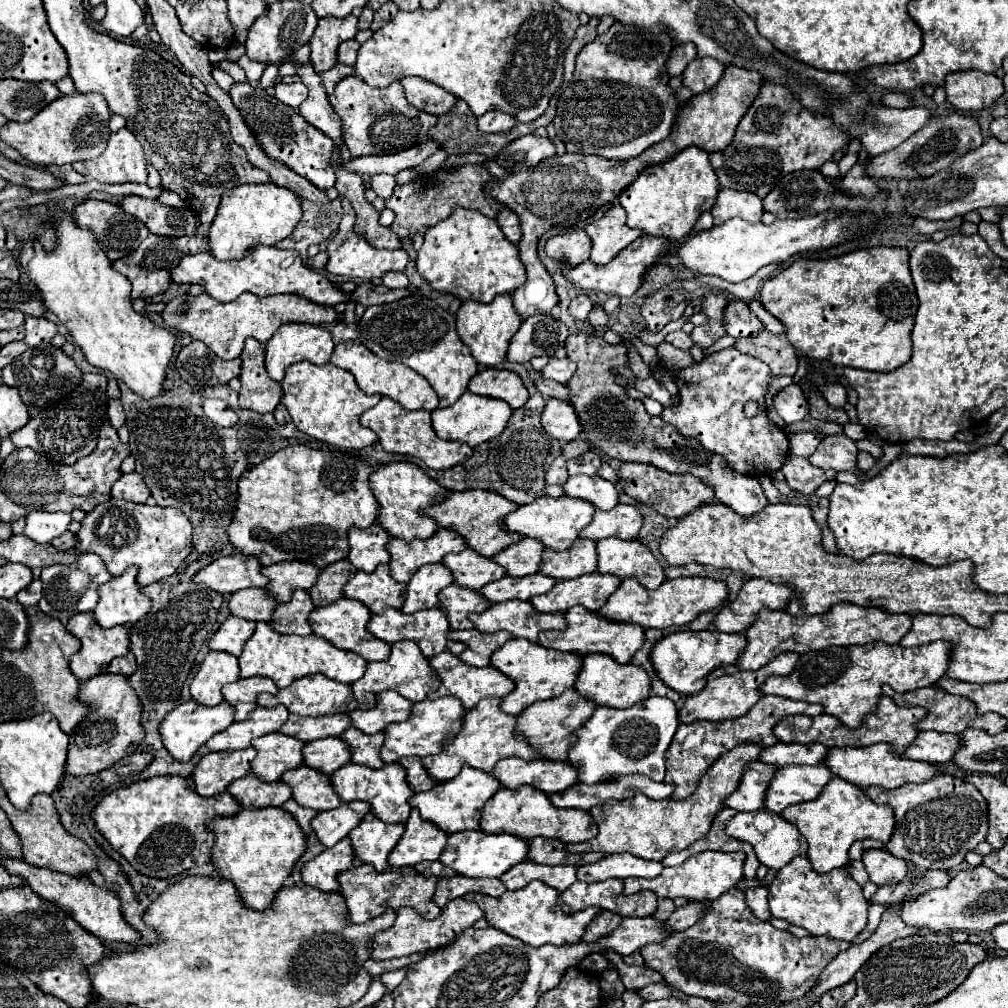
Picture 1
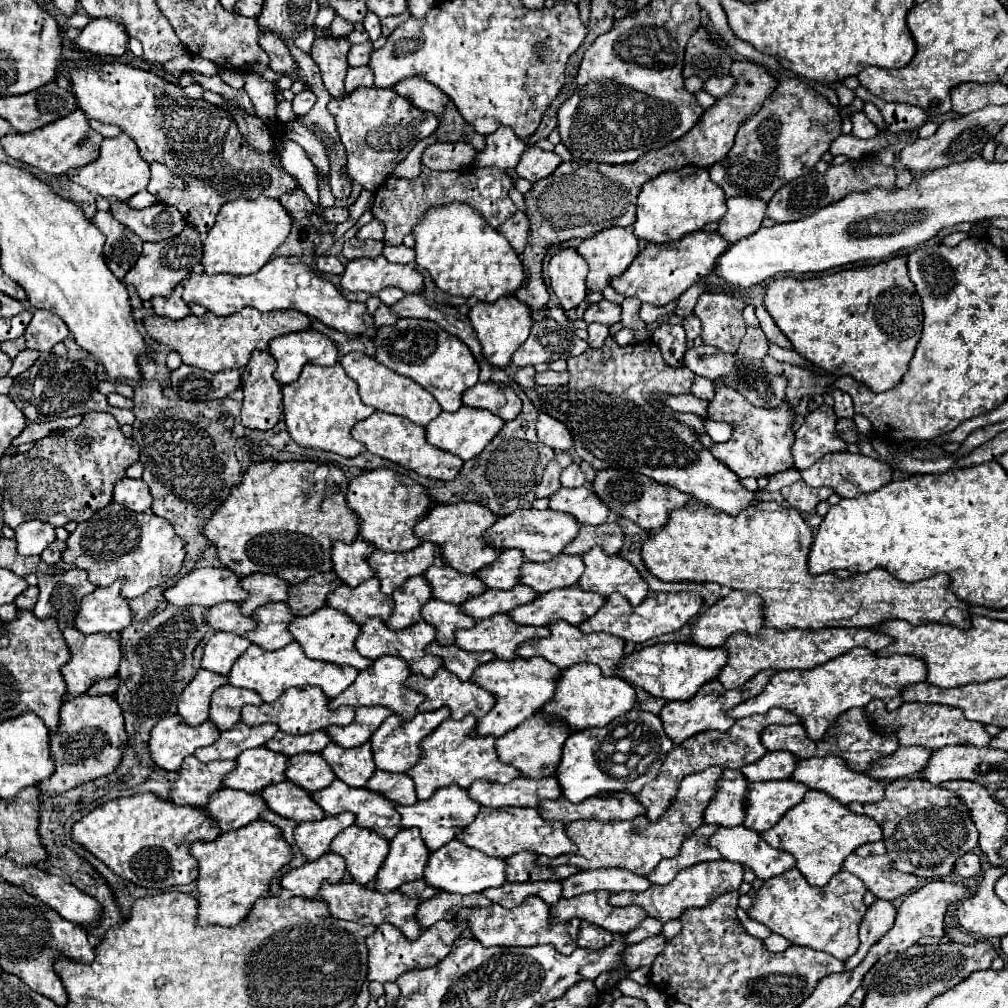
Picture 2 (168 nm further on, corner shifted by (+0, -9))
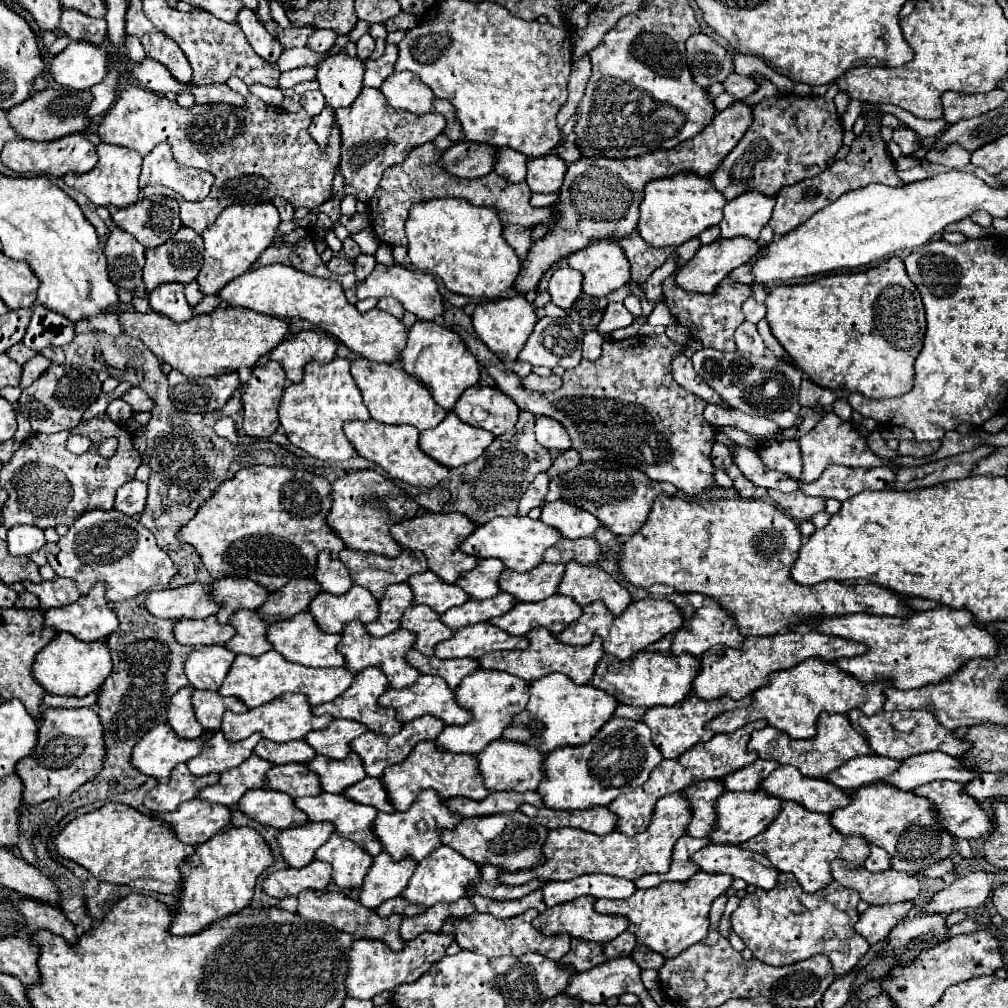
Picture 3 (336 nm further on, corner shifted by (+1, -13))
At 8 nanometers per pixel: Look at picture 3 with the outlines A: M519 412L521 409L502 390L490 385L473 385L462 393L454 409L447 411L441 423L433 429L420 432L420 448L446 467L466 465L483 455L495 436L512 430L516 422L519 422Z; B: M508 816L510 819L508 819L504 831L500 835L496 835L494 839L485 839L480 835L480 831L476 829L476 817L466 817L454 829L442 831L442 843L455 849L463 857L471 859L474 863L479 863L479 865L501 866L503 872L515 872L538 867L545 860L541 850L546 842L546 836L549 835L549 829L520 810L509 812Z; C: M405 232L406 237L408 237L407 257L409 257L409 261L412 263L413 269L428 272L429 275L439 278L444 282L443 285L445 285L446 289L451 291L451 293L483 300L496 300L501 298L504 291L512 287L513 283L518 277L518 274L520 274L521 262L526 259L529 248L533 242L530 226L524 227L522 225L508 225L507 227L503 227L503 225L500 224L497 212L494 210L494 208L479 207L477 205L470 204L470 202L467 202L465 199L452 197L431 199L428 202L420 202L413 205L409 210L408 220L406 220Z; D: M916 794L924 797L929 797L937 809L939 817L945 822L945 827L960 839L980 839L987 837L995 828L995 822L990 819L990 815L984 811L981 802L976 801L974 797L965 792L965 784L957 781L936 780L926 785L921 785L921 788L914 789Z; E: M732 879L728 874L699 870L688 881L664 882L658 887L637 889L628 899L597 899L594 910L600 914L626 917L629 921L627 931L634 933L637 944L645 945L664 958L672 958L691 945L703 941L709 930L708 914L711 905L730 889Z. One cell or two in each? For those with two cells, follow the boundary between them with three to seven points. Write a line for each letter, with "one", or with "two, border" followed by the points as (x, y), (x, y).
A: two, border (453, 410), (465, 422), (489, 430), (494, 436)
B: one
C: two, border (503, 227), (501, 234), (504, 240), (521, 261)
D: one
E: one

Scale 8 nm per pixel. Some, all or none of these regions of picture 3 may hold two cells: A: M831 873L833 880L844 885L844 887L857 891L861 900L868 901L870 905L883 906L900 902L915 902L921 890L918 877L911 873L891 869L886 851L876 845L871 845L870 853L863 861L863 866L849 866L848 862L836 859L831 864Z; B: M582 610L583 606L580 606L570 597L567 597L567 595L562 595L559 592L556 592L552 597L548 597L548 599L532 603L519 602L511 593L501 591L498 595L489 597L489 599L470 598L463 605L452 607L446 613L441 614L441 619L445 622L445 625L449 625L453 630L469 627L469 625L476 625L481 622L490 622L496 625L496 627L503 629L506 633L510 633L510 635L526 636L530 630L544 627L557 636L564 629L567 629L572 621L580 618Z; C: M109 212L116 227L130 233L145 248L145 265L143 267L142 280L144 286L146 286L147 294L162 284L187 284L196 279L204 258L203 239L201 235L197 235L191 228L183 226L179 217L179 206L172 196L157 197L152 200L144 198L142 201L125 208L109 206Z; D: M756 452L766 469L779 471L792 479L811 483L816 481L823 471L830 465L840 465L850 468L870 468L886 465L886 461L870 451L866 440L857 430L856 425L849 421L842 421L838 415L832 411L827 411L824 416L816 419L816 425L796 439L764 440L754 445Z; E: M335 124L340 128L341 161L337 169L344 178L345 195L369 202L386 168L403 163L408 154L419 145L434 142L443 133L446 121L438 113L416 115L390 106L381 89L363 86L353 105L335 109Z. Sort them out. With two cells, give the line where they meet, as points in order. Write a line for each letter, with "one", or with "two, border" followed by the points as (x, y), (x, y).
A: two, border (862, 866), (873, 872), (890, 868)
B: two, border (518, 601), (505, 613), (489, 621)
C: two, border (183, 226), (162, 244), (145, 248)
D: two, border (797, 440), (802, 459), (801, 479)
E: one

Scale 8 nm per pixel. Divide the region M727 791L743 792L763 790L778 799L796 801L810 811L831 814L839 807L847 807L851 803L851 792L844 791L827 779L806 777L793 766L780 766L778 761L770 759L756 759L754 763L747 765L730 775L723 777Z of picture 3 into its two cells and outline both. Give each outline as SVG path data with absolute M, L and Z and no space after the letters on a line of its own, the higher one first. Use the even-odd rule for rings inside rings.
M759 758L738 772L723 777L724 785L727 791L756 791L759 790L762 781L778 768L780 768L778 761Z
M780 766L774 770L762 781L759 790L824 814L831 814L851 803L851 792L840 789L827 779L806 777L793 766Z

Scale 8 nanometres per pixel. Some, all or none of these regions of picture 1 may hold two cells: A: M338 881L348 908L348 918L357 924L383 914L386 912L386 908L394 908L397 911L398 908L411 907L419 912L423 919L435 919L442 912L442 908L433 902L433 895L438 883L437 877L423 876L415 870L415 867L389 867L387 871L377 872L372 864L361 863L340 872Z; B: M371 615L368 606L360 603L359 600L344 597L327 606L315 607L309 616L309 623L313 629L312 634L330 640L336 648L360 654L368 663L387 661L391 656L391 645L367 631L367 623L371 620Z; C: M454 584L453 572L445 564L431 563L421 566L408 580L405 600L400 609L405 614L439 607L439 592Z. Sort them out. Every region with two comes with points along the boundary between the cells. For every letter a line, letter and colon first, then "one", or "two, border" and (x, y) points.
A: one
B: one
C: one

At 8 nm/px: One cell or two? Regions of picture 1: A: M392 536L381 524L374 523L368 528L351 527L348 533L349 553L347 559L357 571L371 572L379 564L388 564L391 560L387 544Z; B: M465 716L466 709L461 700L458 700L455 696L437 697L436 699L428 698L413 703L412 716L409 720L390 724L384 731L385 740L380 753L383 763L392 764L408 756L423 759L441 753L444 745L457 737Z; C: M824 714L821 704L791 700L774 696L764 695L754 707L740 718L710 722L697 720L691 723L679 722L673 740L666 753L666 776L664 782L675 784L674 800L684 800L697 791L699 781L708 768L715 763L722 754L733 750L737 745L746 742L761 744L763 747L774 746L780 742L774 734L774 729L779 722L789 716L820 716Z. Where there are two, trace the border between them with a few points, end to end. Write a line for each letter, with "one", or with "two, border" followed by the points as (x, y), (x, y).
A: one
B: one
C: one

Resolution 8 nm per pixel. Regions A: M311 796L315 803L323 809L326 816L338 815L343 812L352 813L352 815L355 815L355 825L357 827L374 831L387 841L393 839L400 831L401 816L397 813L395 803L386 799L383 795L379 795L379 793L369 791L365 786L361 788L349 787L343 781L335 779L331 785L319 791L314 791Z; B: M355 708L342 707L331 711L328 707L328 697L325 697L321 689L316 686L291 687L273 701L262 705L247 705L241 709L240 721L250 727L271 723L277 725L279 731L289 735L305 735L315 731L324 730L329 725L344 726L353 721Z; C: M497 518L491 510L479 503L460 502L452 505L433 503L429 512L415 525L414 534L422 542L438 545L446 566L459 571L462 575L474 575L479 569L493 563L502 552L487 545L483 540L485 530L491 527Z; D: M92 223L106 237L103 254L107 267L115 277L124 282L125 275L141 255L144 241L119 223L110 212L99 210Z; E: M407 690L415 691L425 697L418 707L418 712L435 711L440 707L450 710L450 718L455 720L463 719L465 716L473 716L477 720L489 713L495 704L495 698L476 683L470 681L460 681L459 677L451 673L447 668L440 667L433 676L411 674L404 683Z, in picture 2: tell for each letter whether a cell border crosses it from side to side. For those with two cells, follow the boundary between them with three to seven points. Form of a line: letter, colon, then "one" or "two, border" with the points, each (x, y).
A: one
B: one
C: one
D: one
E: one

